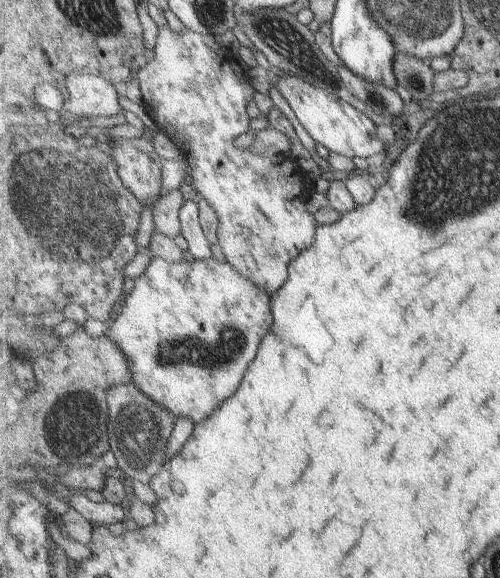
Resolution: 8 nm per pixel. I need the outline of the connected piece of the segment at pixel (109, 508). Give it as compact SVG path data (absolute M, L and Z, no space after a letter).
M82 492L67 494L66 498L94 526L112 526L124 522L125 517L127 517L125 507L122 504L115 504L111 501L97 503Z

